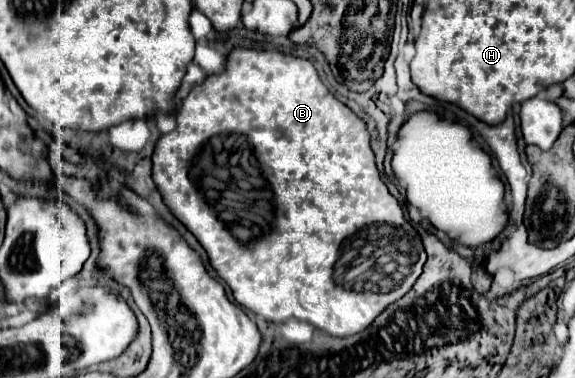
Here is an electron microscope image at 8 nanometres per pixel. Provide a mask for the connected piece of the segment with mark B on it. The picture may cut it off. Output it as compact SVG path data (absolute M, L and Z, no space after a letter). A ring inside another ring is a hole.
M234 47L226 57L226 69L218 75L206 77L200 85L194 85L190 93L182 99L180 107L174 111L174 119L176 129L168 135L162 135L156 143L152 155L152 177L174 217L182 221L188 231L198 239L198 243L206 249L210 265L216 269L218 277L232 289L238 305L274 323L300 319L312 323L316 329L322 329L332 337L348 337L366 329L386 309L388 303L398 301L404 293L408 293L412 281L420 277L426 261L422 239L418 231L404 219L400 203L396 201L396 197L390 195L388 187L380 179L364 121L326 89L326 85L320 81L316 67L308 59L276 49ZM384 225L392 227L394 233L382 233Z

